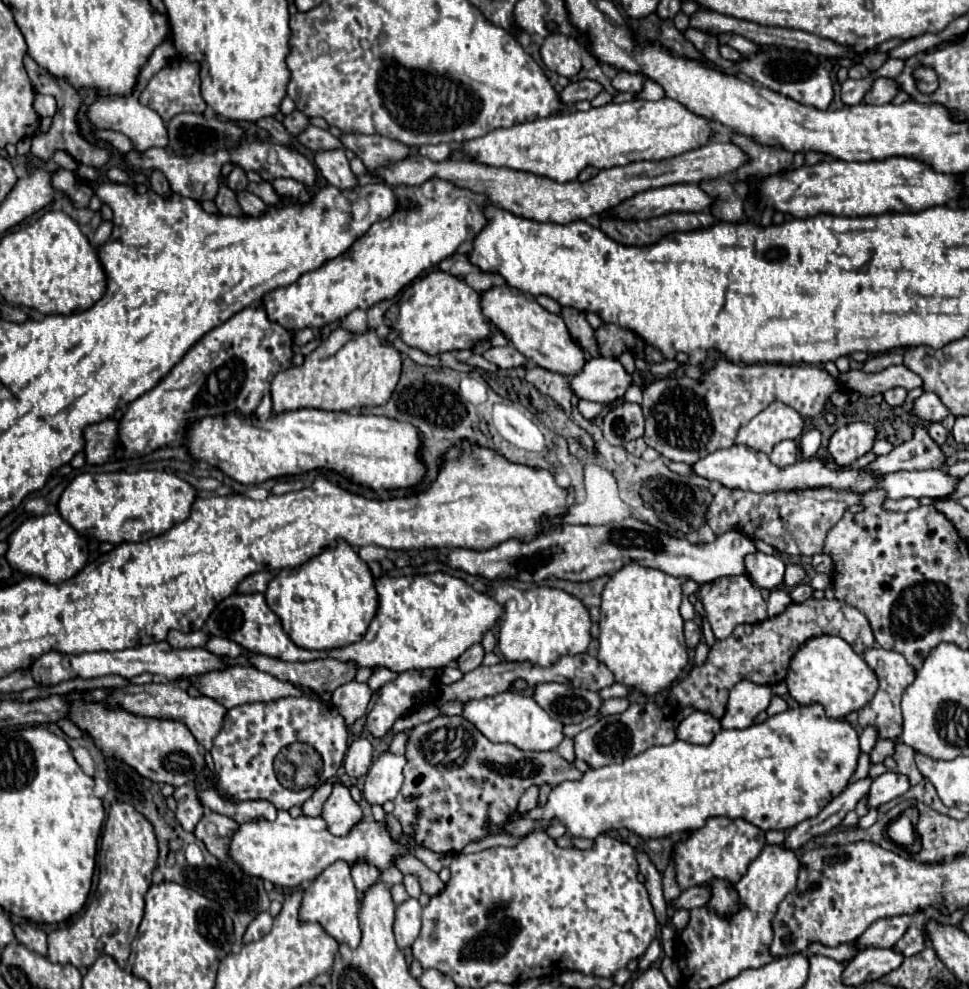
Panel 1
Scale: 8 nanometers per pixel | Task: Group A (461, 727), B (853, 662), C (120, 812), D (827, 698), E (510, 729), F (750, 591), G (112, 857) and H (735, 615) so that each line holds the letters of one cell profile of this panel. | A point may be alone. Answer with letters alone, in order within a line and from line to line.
A
B D
C G
E
F H

